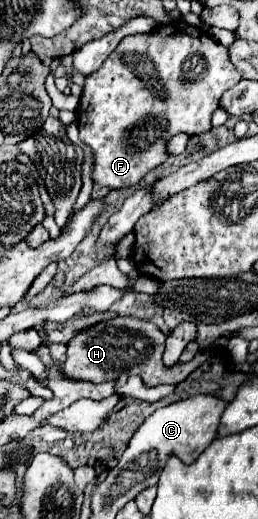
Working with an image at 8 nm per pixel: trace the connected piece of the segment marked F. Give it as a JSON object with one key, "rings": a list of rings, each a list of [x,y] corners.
{"rings":[[[182,19],[160,25],[160,31],[156,29],[146,35],[124,37],[102,67],[92,75],[86,75],[80,105],[76,109],[80,139],[92,147],[96,157],[92,173],[94,181],[110,189],[138,185],[148,171],[168,157],[166,143],[170,137],[180,131],[192,131],[192,135],[210,131],[210,119],[218,109],[222,93],[228,91],[228,87],[234,87],[240,79],[240,73],[228,59],[228,49]]]}

